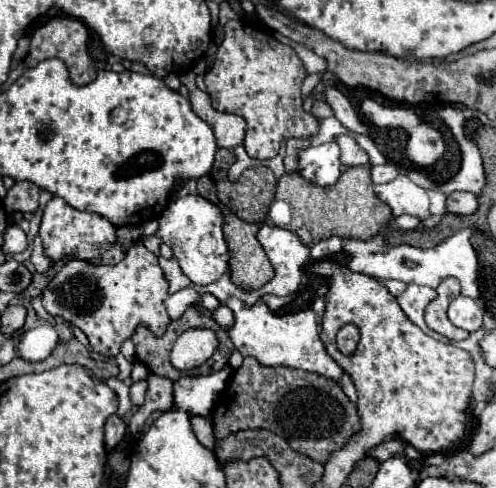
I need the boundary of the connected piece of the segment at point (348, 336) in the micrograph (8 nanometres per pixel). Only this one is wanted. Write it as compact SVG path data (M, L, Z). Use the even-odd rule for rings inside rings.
M344 326L338 332L338 346L354 346L358 342L358 328L356 326Z

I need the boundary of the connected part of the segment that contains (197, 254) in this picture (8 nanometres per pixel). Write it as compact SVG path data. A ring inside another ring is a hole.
M186 196L172 200L160 216L158 236L168 244L178 260L182 272L198 286L208 286L216 282L228 270L228 248L222 236L222 214L220 208L202 196Z

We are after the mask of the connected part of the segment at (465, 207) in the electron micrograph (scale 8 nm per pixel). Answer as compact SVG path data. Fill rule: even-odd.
M452 192L446 198L446 210L452 214L472 214L476 206L478 206L476 196L470 192Z

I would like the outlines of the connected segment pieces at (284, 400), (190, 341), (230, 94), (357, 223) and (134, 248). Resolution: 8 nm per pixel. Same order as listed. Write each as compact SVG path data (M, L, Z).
M244 358L242 366L232 374L224 394L220 398L218 406L214 408L212 422L214 422L214 436L218 440L230 436L232 432L246 430L246 428L266 428L272 430L274 434L282 436L298 454L304 454L312 458L314 462L326 464L328 456L340 450L350 442L352 436L360 432L360 416L356 406L346 398L342 388L320 374L312 374L306 370L296 370L296 368L286 368L286 366L262 366L256 362L256 358Z
M192 328L180 334L172 348L172 366L178 370L190 370L202 366L218 346L218 338L210 328Z
M230 20L226 26L226 36L224 42L218 48L216 54L216 62L210 68L210 72L204 74L204 82L206 82L206 92L210 94L212 106L220 112L228 112L228 114L238 114L246 120L246 140L244 140L244 148L248 152L250 158L256 160L270 160L278 154L280 144L290 140L290 138L312 138L318 134L320 122L306 114L302 108L302 82L306 78L306 70L302 66L302 60L298 58L298 54L290 48L280 44L278 40L270 38L266 32L258 32L252 28L242 28L240 20Z
M350 166L340 174L340 182L336 186L328 186L328 190L320 190L320 186L312 186L312 182L304 182L300 174L284 174L278 180L276 200L284 200L292 208L290 230L302 240L304 246L314 246L320 238L328 238L332 234L342 238L358 238L370 240L378 234L378 230L392 218L392 210L380 202L374 194L374 184L370 180L370 166Z
M140 240L128 246L124 260L114 266L106 266L106 264L98 266L80 260L66 262L64 268L50 280L42 296L44 296L44 308L52 316L60 316L70 324L74 324L76 328L80 328L86 334L92 350L102 356L116 356L120 352L122 342L130 338L138 326L146 326L154 336L162 336L166 332L166 326L170 324L170 318L164 310L164 300L168 298L168 282L162 274L158 258L152 252L148 252Z

